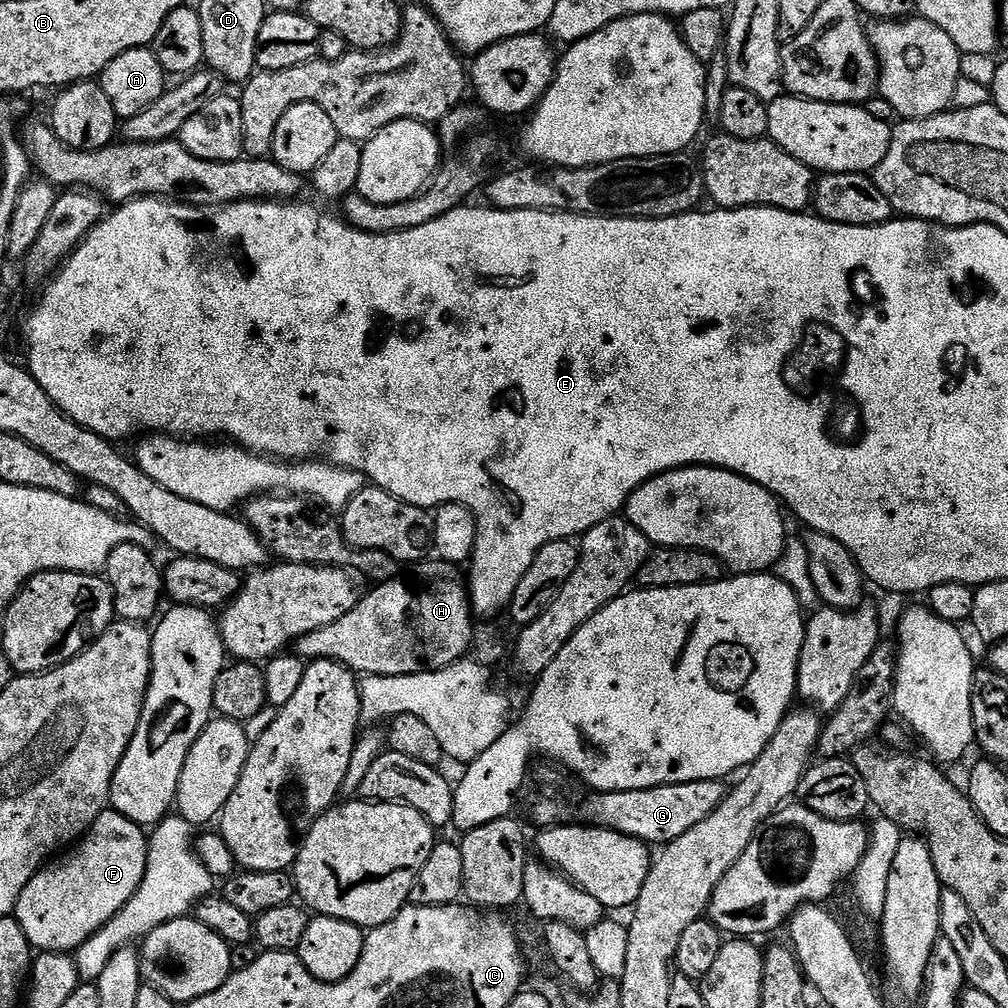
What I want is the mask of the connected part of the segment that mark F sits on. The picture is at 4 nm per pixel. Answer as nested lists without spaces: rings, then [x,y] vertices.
[[[115,810],[98,814],[79,843],[36,872],[22,890],[14,915],[28,943],[41,953],[75,953],[134,898],[146,874],[147,857],[148,836],[141,825]]]

